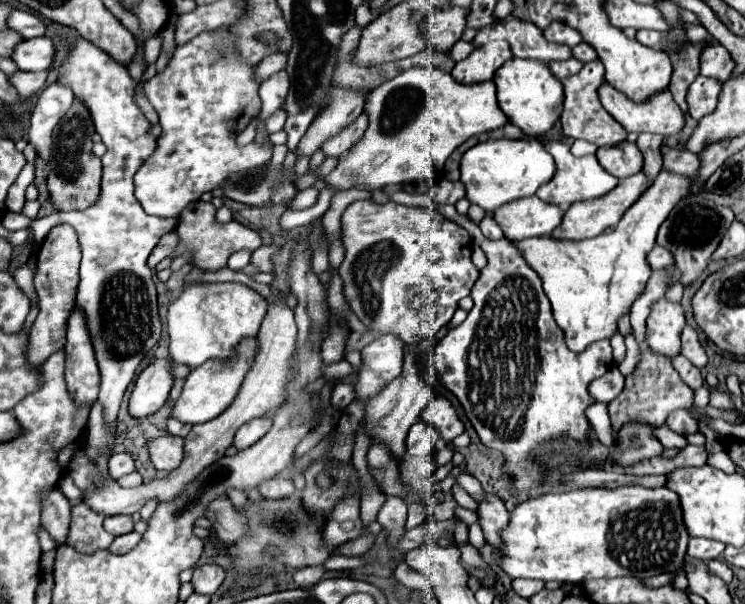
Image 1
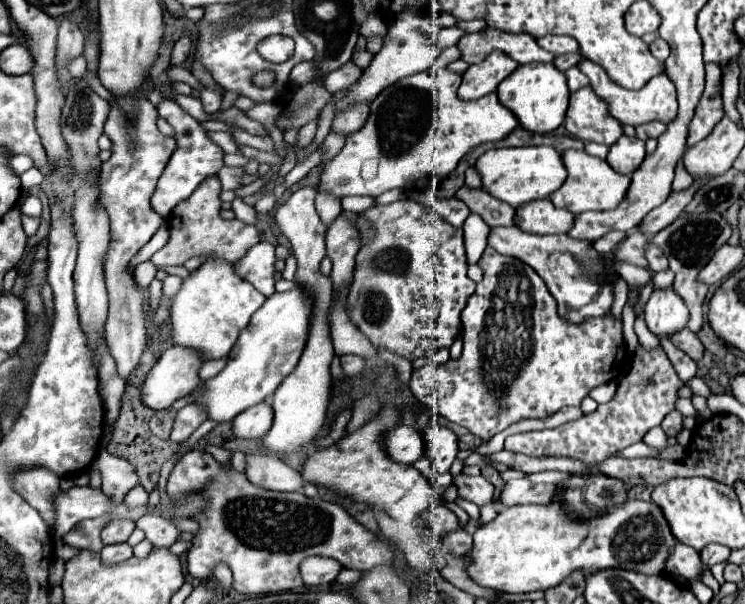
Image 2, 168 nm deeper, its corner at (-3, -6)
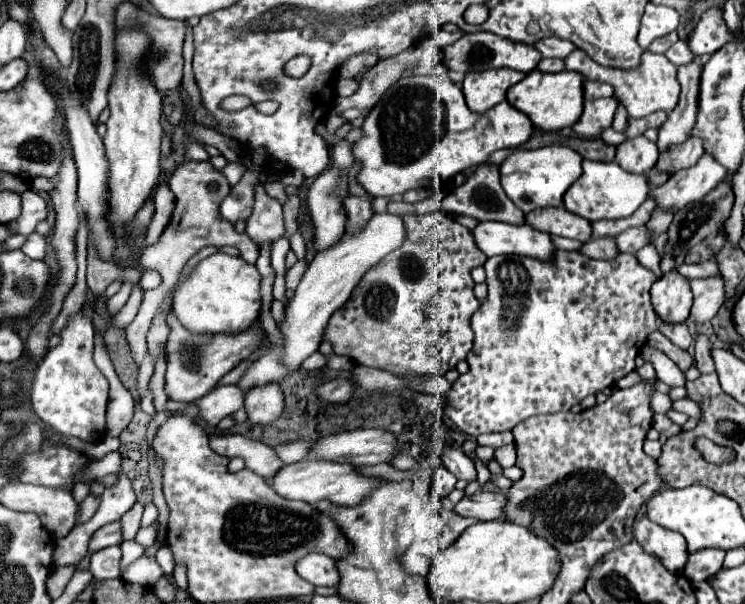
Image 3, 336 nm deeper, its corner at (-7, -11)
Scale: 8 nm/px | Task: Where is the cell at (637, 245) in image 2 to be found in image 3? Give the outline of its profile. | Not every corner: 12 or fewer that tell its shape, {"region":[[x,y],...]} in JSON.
{"region":[[591,240],[581,254],[613,260],[619,250],[613,240]]}

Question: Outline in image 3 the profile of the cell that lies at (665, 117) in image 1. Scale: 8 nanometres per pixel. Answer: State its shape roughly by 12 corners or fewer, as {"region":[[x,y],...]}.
{"region":[[583,50],[565,66],[615,88],[631,118],[679,102],[677,66],[645,50],[637,70],[603,68]]}

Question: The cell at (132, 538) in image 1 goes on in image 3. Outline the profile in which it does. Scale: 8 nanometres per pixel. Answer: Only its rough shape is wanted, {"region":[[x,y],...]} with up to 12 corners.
{"region":[[111,546],[91,556],[97,580],[121,576],[121,548]]}

